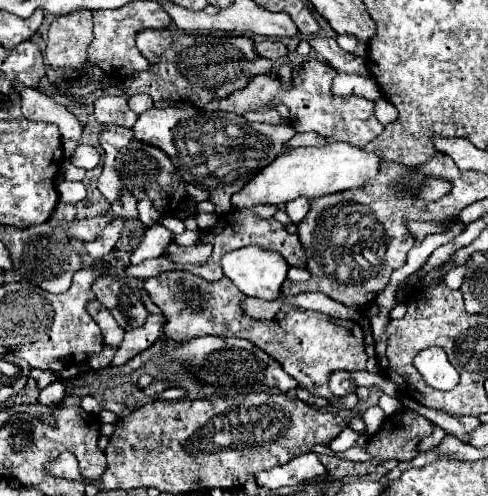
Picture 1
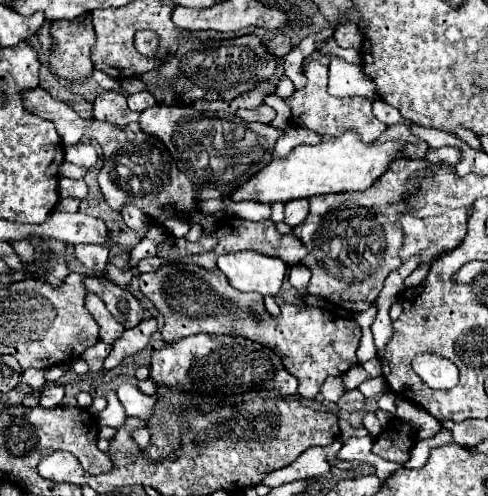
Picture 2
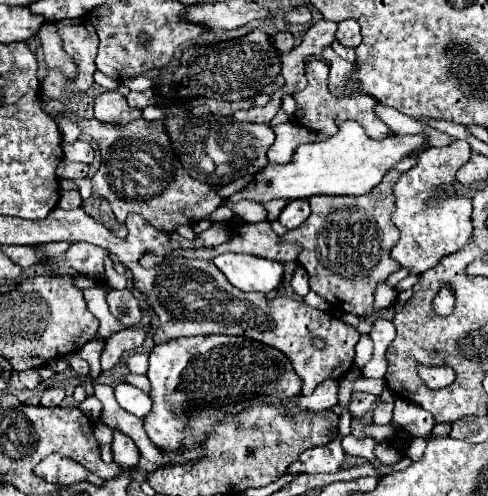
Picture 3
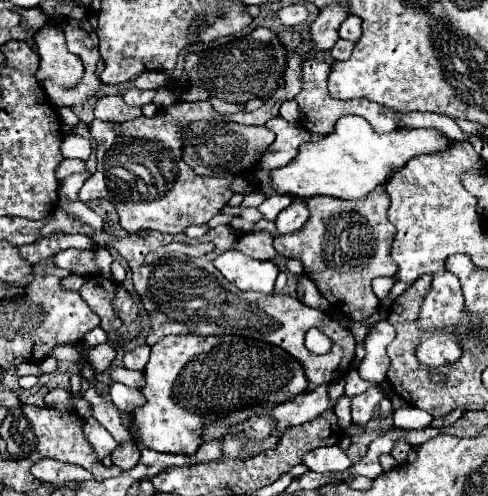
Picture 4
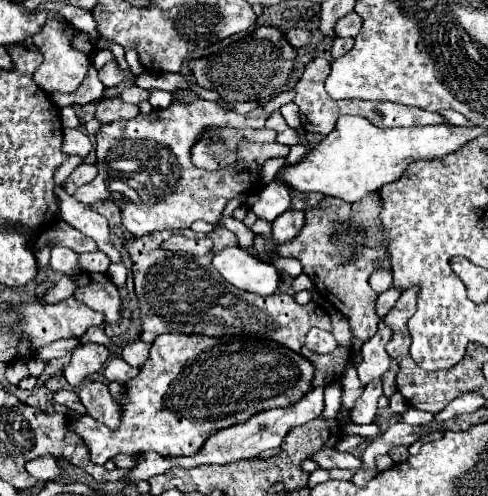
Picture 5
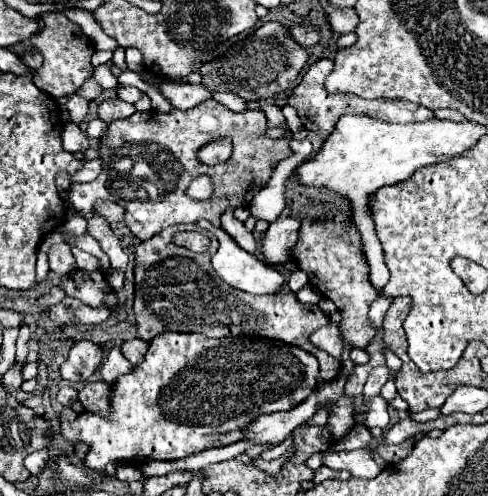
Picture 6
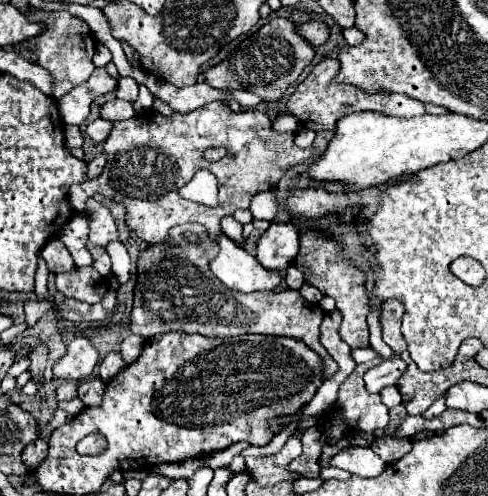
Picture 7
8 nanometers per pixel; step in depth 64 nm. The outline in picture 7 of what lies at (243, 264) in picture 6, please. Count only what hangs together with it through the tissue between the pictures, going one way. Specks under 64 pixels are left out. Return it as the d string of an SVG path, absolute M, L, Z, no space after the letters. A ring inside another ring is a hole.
M222 234L218 244L220 254L210 262L210 270L226 288L248 294L256 290L272 290L280 284L280 276L276 272L262 268L250 252L228 236Z

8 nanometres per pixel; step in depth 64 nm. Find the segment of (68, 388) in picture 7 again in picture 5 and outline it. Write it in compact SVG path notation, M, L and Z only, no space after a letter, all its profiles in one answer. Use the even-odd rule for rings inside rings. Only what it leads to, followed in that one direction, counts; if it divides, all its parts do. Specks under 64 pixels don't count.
M58 390L58 392L54 394L54 402L64 404L66 408L71 410L78 410L81 415L86 414L86 409L82 406L82 402L74 390Z

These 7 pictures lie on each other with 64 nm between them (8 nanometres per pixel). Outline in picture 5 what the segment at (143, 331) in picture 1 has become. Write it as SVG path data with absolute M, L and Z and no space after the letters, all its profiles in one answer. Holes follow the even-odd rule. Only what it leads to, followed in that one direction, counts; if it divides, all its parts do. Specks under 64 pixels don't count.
M94 342L78 344L72 350L70 364L64 368L64 378L68 380L70 386L78 386L90 374L98 372L104 366L108 356L110 356L110 350L102 344L94 344Z

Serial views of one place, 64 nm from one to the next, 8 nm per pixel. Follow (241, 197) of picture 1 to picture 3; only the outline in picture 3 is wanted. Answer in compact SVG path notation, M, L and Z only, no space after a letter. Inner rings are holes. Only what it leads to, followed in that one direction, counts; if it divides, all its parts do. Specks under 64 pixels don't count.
M346 120L340 124L338 134L326 138L322 142L302 144L296 148L294 158L288 164L268 164L262 172L256 174L254 182L248 184L246 190L232 194L228 200L232 204L240 200L258 200L268 202L274 198L310 198L316 194L336 194L336 196L360 196L368 194L384 174L396 166L402 158L408 158L414 150L422 150L430 146L428 136L412 134L412 136L396 136L390 134L386 138L374 140L370 138L362 124L356 120Z

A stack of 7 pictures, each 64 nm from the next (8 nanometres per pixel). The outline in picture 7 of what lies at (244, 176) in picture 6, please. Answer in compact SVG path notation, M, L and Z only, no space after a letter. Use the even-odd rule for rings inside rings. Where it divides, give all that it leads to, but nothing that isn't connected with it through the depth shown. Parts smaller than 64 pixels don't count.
M212 102L208 106L202 106L194 112L188 112L188 114L174 114L172 118L170 116L162 116L160 112L156 110L148 110L148 112L140 112L136 114L134 118L130 120L124 120L124 122L116 122L108 140L104 142L104 148L110 146L110 162L106 162L106 168L102 170L102 174L86 184L74 184L70 188L70 200L76 208L76 212L84 212L84 202L88 196L94 196L94 192L102 192L104 196L116 200L116 202L122 202L128 212L126 212L126 224L136 232L138 238L142 238L144 242L156 246L156 244L174 244L168 230L178 226L178 224L186 224L186 222L198 222L206 228L206 234L208 238L212 238L212 242L218 240L218 236L222 234L220 232L220 218L224 216L230 216L234 214L236 210L246 210L252 196L258 194L258 192L266 192L270 188L274 188L280 178L296 164L302 164L306 160L312 158L314 154L314 146L302 150L294 144L294 138L296 134L288 132L288 134L278 134L274 128L272 128L272 122L268 120L266 114L262 114L260 110L252 108L252 110L246 110L246 112L232 112L228 104L224 102ZM212 146L224 146L228 150L228 154L218 160L218 162L206 162L204 160L204 150L206 148L212 148ZM152 166L154 172L138 172L140 168L148 168ZM196 170L210 170L216 174L218 178L218 188L220 188L220 204L216 208L208 208L208 206L202 206L202 204L196 204L196 202L190 202L190 200L182 200L178 196L178 188L184 186L186 182L192 180L194 172Z

